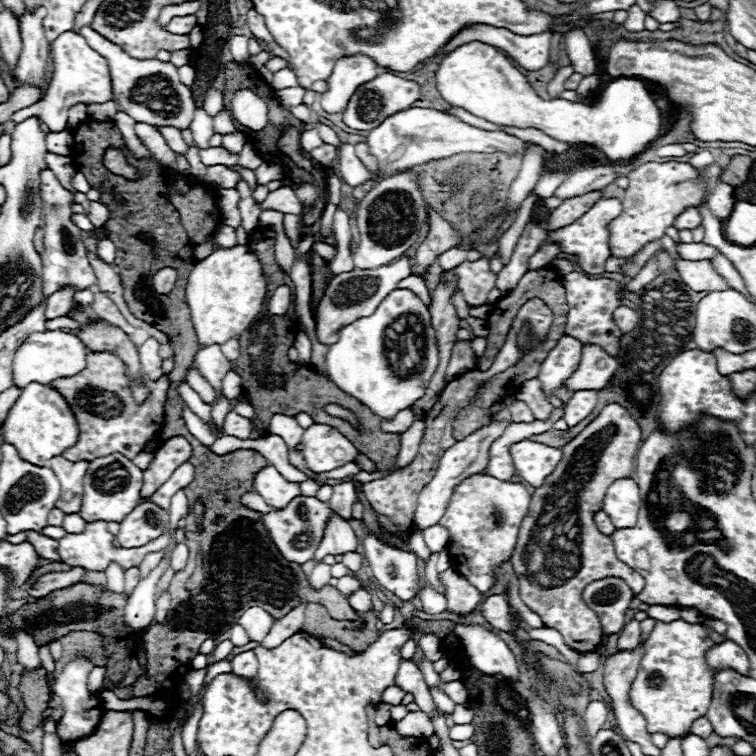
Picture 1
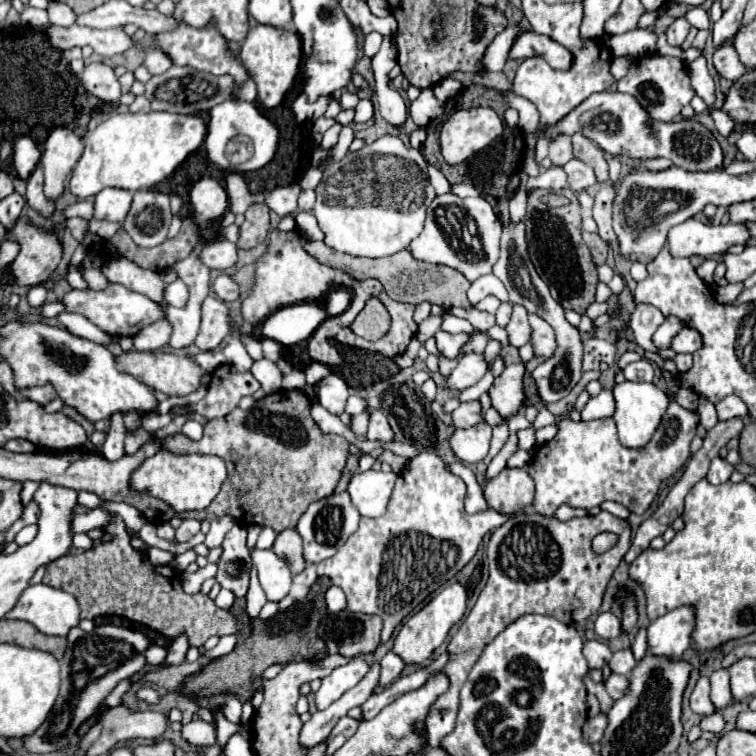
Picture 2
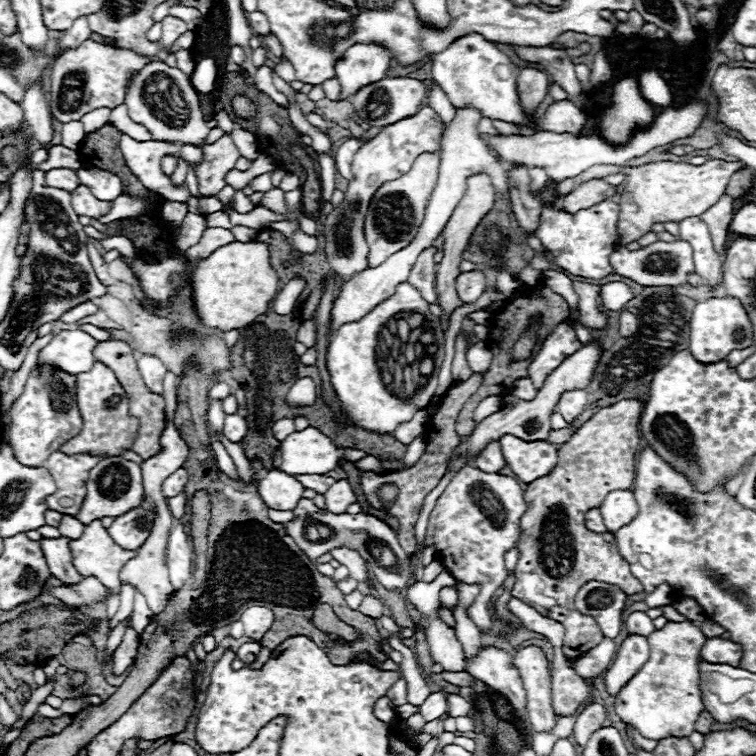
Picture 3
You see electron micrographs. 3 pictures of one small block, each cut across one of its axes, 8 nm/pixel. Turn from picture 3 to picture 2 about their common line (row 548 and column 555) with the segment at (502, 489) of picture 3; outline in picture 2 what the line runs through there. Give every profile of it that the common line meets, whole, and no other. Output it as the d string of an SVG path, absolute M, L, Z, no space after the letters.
M676 400L670 402L662 422L644 450L628 450L620 444L612 418L558 422L558 434L540 446L530 462L530 476L536 482L534 508L544 516L552 516L560 504L590 510L606 500L626 506L634 514L644 514L658 494L662 480L676 474L690 456L690 442L696 436L700 414L682 408Z

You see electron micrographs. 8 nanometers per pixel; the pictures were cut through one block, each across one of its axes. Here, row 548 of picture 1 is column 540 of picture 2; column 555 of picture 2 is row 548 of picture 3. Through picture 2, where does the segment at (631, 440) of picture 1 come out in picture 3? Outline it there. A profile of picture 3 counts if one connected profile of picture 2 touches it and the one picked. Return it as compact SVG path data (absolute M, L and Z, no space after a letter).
M620 400L612 406L598 410L584 426L580 426L576 430L576 434L566 444L560 446L560 450L558 450L560 462L556 464L556 468L550 474L534 480L534 484L528 484L526 492L524 492L524 500L526 500L528 508L520 520L520 528L522 528L520 540L518 540L520 558L516 564L516 584L514 584L512 596L522 600L524 604L532 606L534 610L538 610L542 616L548 616L548 618L560 622L566 628L564 654L570 658L582 656L584 652L588 652L590 648L600 644L604 638L596 620L574 608L574 596L586 582L597 580L617 585L627 595L642 592L642 582L632 576L630 566L618 554L614 534L610 534L610 532L596 534L596 532L588 530L584 524L586 512L592 508L598 508L608 492L632 486L634 474L636 474L634 456L640 448L640 430L638 430L640 412L642 412L642 404L638 400Z

